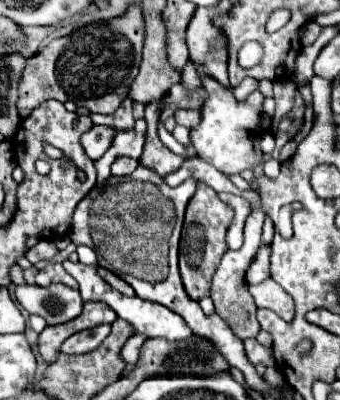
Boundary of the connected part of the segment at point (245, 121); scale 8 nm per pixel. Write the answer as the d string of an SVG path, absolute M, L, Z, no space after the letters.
M211 77L203 79L203 87L209 91L209 99L203 103L201 125L191 129L191 143L197 155L203 155L207 163L215 165L225 175L239 175L245 169L255 169L261 165L263 151L259 143L265 135L265 129L261 127L265 97L259 91L253 91L245 101L237 101L227 87L213 81Z

